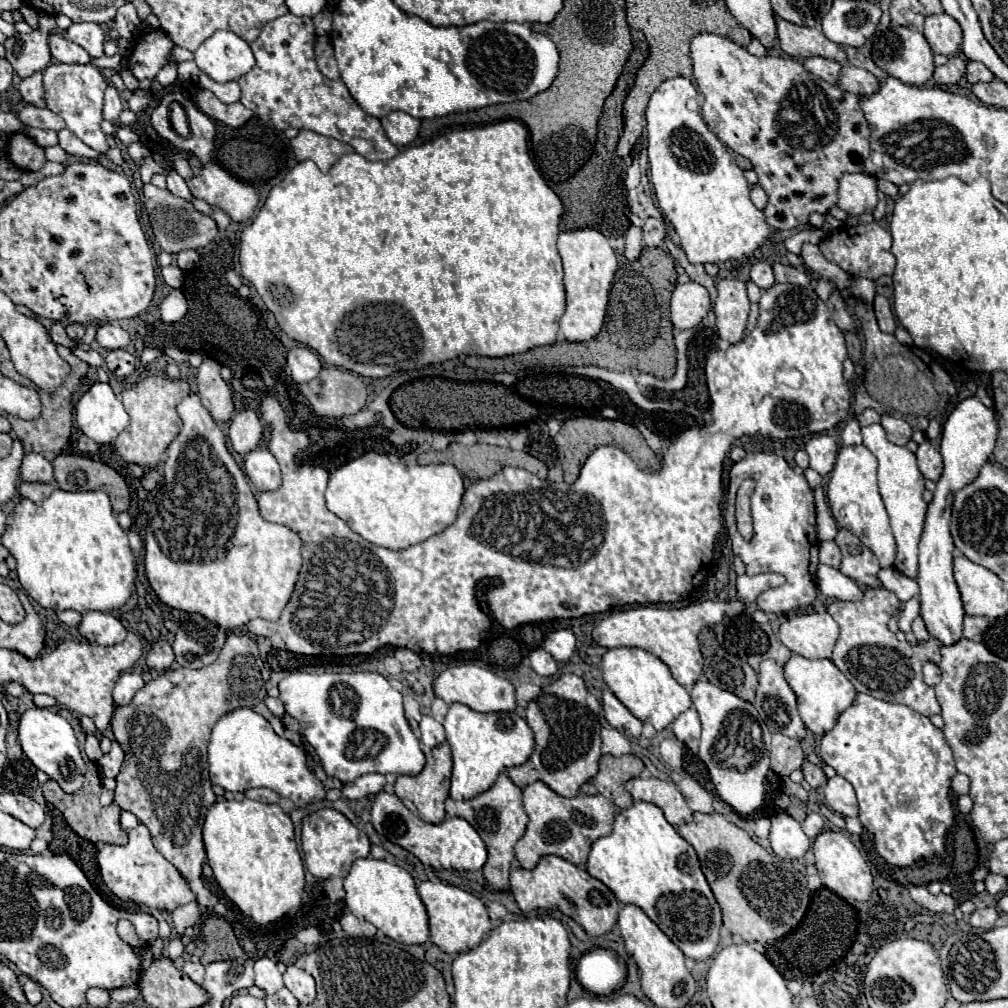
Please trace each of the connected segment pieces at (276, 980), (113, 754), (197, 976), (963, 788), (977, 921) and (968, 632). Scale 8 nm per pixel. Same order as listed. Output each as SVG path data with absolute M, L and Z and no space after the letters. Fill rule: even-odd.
M258 958L254 962L254 972L256 972L256 986L262 988L266 994L274 994L284 986L277 962L270 958Z
M112 742L112 750L98 760L100 774L102 774L104 778L116 778L116 774L120 772L122 760L124 760L124 750L122 750L122 746L120 746L118 742Z
M188 960L188 962L184 964L182 972L184 972L188 978L192 978L196 984L202 984L202 980L204 980L204 966L202 966L202 964L194 964L194 962Z
M956 774L952 780L952 790L956 794L968 794L970 792L970 780L964 774Z
M982 908L982 910L976 910L970 916L970 924L974 928L982 928L982 930L992 930L996 920L998 920L998 910L996 908Z
M964 616L964 638L978 640L988 628L988 620L976 616Z

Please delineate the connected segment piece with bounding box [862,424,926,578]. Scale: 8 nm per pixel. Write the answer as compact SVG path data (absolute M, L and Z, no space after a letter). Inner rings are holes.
M870 424L862 428L864 446L878 458L878 486L880 496L884 500L884 506L890 516L890 526L896 538L898 546L898 558L894 562L894 568L908 578L916 578L918 572L918 542L924 528L926 518L926 502L922 498L924 488L924 476L920 474L916 466L916 456L906 446L896 446L886 438L886 432L880 424Z

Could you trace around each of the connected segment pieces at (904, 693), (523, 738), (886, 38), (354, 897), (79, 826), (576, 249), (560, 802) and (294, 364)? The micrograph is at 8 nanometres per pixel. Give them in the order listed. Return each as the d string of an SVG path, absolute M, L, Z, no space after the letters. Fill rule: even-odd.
M866 588L864 600L860 602L834 600L828 606L828 614L838 622L840 638L836 642L832 662L842 670L842 674L854 684L858 692L866 692L892 704L904 704L922 716L940 714L934 690L922 678L922 662L940 662L940 646L934 638L924 644L910 644L908 640L900 640L888 628L888 620L898 612L898 608L900 600L886 588Z
M452 704L444 728L454 760L449 790L449 796L454 800L466 800L486 792L502 770L524 764L534 748L534 732L518 712L482 714L464 704Z
M890 26L886 32L878 32L874 36L872 60L890 76L902 80L904 84L914 84L914 86L926 84L934 72L934 54L930 50L930 44L918 30L904 26Z
M360 858L352 864L348 876L344 878L344 890L350 912L372 922L388 938L400 944L426 944L430 940L426 906L416 890L414 878L404 868L386 860Z
M86 764L88 770L86 770L86 780L82 784L82 788L74 794L68 794L64 792L56 780L48 780L44 786L42 786L42 792L44 792L44 798L46 802L54 804L66 818L68 826L82 838L98 844L98 842L104 842L104 844L126 844L128 842L128 834L122 830L120 826L120 812L122 808L112 802L110 806L102 806L100 804L100 792L102 792L102 778L98 774L98 768L96 764Z
M594 228L560 232L558 252L564 264L564 288L566 288L566 312L560 318L560 330L568 342L592 340L604 326L608 292L612 286L612 278L618 270L616 254L610 248L608 238Z
M544 782L524 786L522 794L530 822L526 826L526 834L516 844L516 858L520 866L526 870L532 870L538 864L538 860L546 854L556 854L576 866L584 866L592 842L612 832L614 804L600 794L596 796L578 794L574 798L564 798L550 790Z
M296 346L288 352L288 366L292 370L294 382L302 384L318 376L322 362L316 356L316 352L312 352L308 346Z

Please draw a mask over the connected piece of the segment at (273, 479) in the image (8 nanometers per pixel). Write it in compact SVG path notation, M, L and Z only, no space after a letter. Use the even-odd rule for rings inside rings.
M256 448L244 456L244 472L256 490L276 490L280 486L278 460L266 448Z

